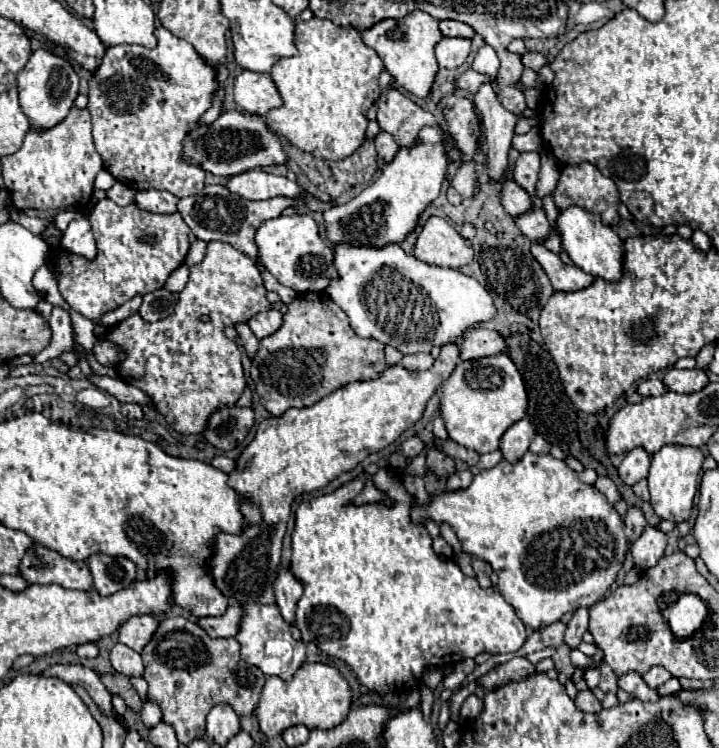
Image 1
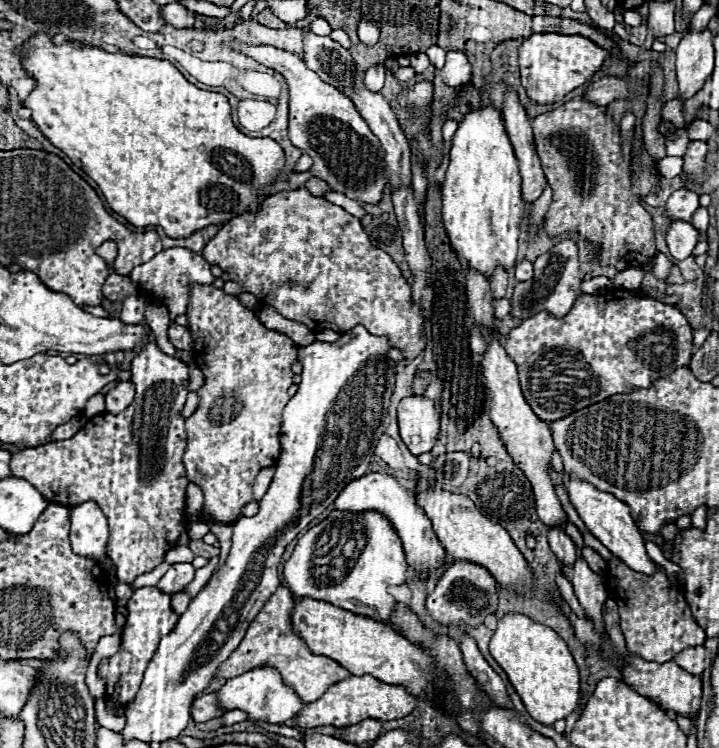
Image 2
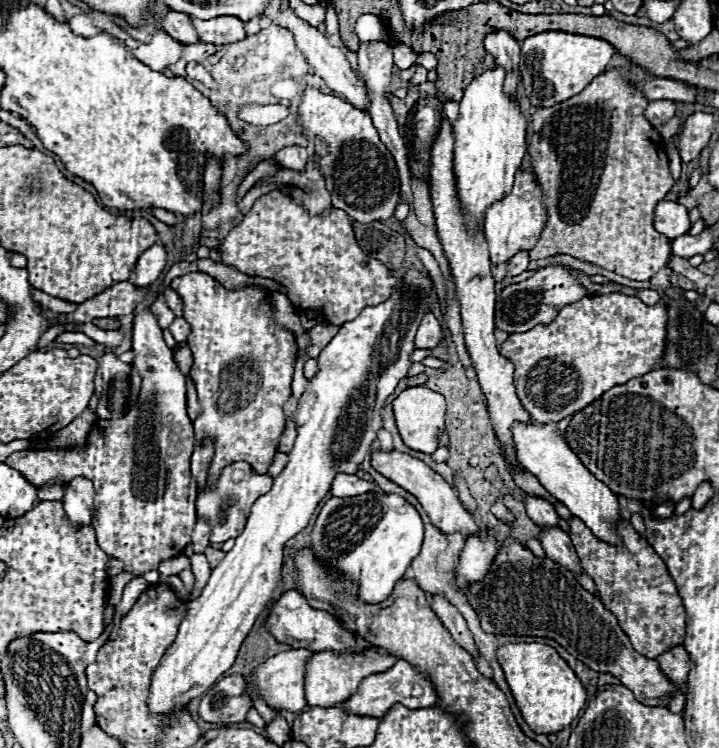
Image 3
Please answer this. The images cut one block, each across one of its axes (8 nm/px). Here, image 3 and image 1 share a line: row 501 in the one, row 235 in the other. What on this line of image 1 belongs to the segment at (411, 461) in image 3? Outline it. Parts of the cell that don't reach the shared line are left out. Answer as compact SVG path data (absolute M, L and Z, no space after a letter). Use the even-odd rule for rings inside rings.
M430 216L426 220L412 254L426 264L446 268L460 268L474 256L470 244L444 218L438 216Z

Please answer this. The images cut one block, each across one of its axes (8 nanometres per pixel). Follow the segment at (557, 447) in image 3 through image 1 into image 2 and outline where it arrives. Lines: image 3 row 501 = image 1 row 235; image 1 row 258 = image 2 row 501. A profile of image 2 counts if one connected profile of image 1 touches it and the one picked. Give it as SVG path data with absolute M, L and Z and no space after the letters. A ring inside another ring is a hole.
M552 470L550 476L552 476L552 480L554 480L556 486L558 486L560 480L564 480L566 490L568 490L568 494L570 494L570 500L572 500L576 512L580 514L580 518L584 520L584 524L588 526L588 530L590 530L616 558L620 558L628 568L632 568L632 570L636 570L636 572L642 572L642 574L646 574L646 576L652 576L652 574L658 572L656 564L654 564L654 562L650 560L650 556L646 554L646 546L644 546L642 532L638 530L636 522L632 520L628 504L624 504L622 500L614 498L614 496L608 494L608 492L596 490L592 484L586 484L584 480L572 480L568 474L560 476L558 472Z

